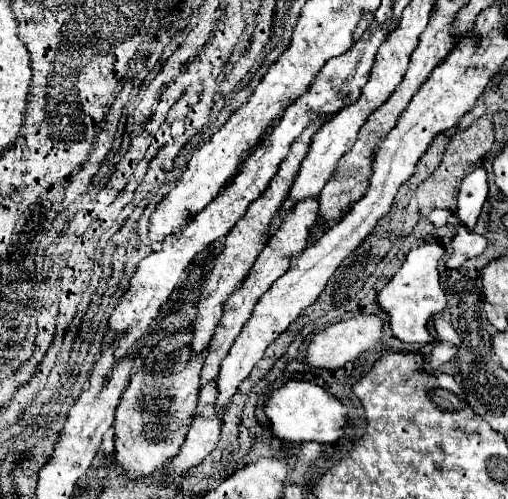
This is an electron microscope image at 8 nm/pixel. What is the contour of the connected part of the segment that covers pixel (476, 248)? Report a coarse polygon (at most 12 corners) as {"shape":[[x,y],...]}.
{"shape":[[460,227],[452,241],[446,267],[460,267],[486,249],[482,235]]}

